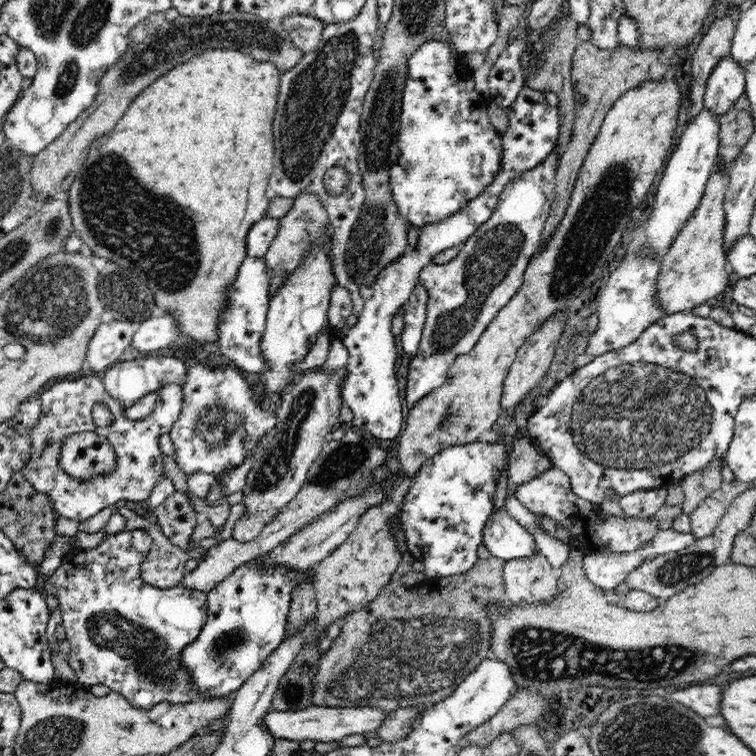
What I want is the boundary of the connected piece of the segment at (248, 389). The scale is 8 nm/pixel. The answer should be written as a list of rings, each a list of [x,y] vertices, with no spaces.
[[[192,366],[187,368],[188,377],[183,384],[184,408],[180,420],[171,428],[169,435],[176,449],[175,461],[184,475],[194,470],[220,475],[224,468],[244,462],[248,452],[268,430],[274,430],[277,417],[263,404],[259,404],[257,381],[234,366],[228,370]]]

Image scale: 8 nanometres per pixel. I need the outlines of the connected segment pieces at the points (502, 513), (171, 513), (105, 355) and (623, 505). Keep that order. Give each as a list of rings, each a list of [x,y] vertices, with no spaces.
[[[506,509],[495,510],[484,525],[482,544],[492,556],[508,561],[536,554],[534,537]]]
[[[175,491],[153,510],[153,516],[162,534],[168,537],[174,546],[181,549],[194,547],[190,545],[190,536],[199,521],[196,521],[196,512],[188,495]]]
[[[114,318],[111,322],[100,323],[89,343],[86,360],[94,375],[102,375],[132,345],[136,324],[131,320]]]
[[[666,488],[642,489],[620,497],[618,507],[620,512],[632,518],[650,518],[665,504],[666,497]]]

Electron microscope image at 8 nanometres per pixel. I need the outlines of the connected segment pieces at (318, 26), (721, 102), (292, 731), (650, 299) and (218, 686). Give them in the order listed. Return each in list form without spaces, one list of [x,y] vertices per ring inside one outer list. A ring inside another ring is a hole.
[[[308,14],[290,15],[280,23],[289,32],[293,45],[306,53],[314,52],[320,44],[326,26],[325,22]]]
[[[723,58],[709,76],[703,103],[706,109],[719,120],[745,94],[745,72],[732,59]]]
[[[312,705],[302,710],[274,710],[266,712],[262,718],[262,727],[276,739],[294,740],[299,743],[304,740],[312,740],[315,743],[339,741],[344,736],[352,734],[363,734],[376,730],[383,720],[386,720],[386,713],[378,707],[362,708],[336,708]]]
[[[634,253],[627,254],[620,266],[608,274],[606,282],[598,289],[596,311],[599,323],[596,332],[590,336],[586,355],[596,357],[621,350],[635,342],[646,328],[664,316],[654,299],[660,262],[661,259],[642,259]]]
[[[260,559],[234,569],[207,593],[206,623],[194,642],[182,648],[180,665],[192,677],[200,699],[226,697],[262,666],[286,633],[290,598],[302,573],[288,567],[262,569]]]

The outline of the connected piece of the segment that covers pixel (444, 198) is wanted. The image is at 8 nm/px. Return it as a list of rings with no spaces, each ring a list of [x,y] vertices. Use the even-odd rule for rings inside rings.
[[[436,36],[426,40],[424,44],[418,46],[418,50],[412,54],[406,64],[406,82],[404,82],[404,90],[402,90],[401,100],[401,123],[399,130],[398,145],[400,148],[398,160],[390,167],[389,183],[391,184],[391,191],[393,192],[393,199],[398,205],[398,210],[402,216],[407,218],[408,224],[414,224],[416,228],[422,228],[424,224],[430,222],[442,222],[444,218],[448,218],[450,214],[458,212],[468,200],[476,198],[482,194],[484,187],[492,184],[496,172],[500,170],[500,160],[502,160],[502,140],[501,133],[494,128],[494,125],[489,122],[487,118],[487,108],[482,106],[482,96],[474,89],[473,77],[463,64],[464,58],[457,52],[456,46],[448,36]]]

